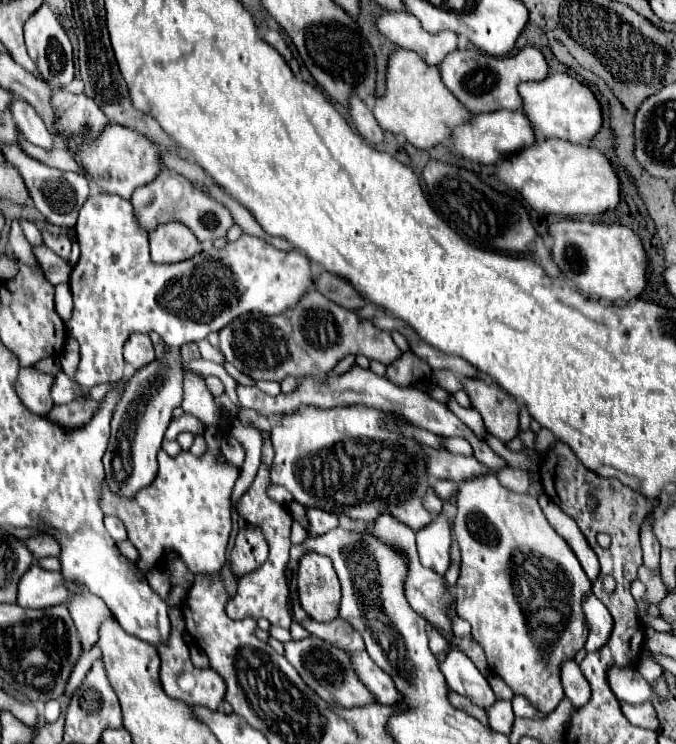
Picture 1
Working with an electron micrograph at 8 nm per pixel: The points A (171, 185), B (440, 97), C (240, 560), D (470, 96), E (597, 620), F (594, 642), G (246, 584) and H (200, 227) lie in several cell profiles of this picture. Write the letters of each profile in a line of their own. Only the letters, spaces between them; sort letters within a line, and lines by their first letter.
A H
B
C
D
E F
G

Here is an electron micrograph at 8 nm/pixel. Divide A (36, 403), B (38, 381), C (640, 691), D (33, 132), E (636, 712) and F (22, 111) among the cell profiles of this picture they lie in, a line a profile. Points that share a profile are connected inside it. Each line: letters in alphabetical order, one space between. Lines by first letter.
A B
C
D F
E

